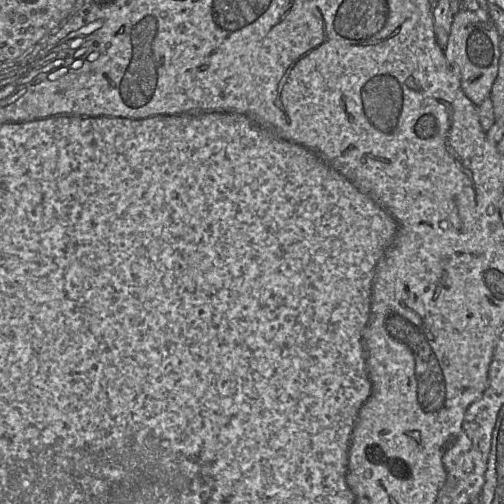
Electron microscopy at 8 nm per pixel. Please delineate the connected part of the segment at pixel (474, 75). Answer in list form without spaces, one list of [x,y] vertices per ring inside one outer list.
[[[462,7],[453,15],[444,53],[447,61],[460,77],[462,91],[476,106],[490,96],[497,77],[500,59],[499,40],[500,35],[489,14],[476,13]]]

